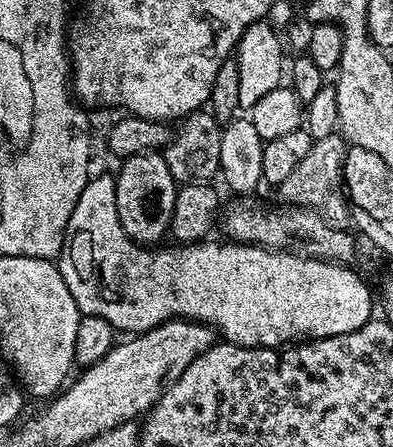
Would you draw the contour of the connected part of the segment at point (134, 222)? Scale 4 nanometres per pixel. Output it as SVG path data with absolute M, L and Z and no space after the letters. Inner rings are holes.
M144 151L122 158L123 166L119 177L113 181L113 200L121 227L129 236L141 243L159 243L170 230L171 219L175 211L177 182L167 165L167 160L159 151Z

